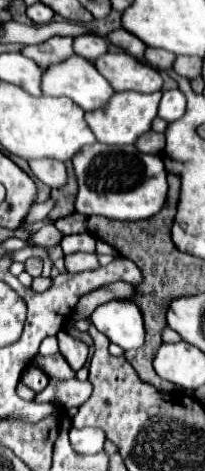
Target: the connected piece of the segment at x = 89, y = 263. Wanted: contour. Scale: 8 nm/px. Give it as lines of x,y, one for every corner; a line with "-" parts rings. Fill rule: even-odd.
73,253
65,257
65,267
69,273
81,273
81,271
95,271
101,265
95,253

